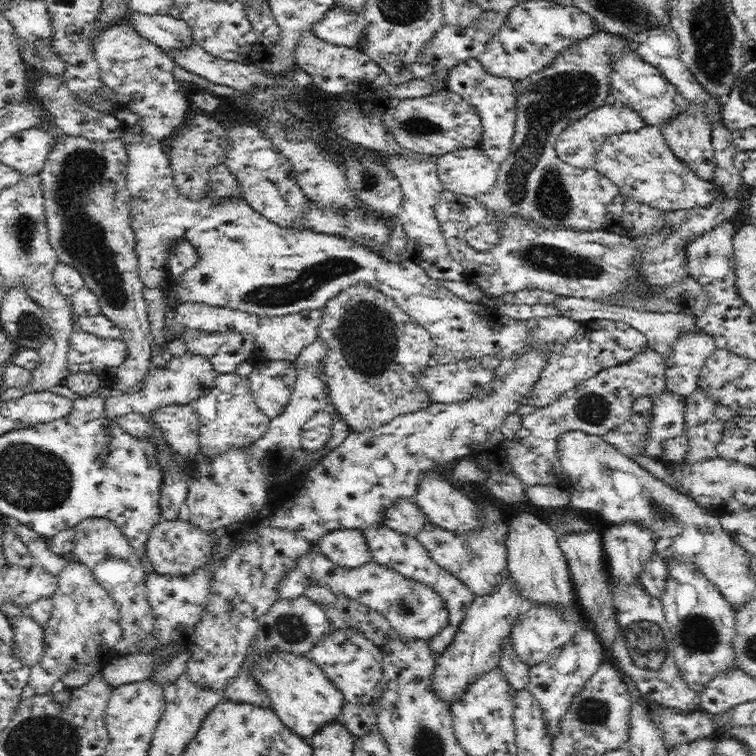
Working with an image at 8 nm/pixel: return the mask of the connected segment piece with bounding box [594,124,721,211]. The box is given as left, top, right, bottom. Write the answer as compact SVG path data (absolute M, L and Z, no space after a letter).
M647 124L632 132L611 133L596 154L594 166L598 172L606 174L614 184L618 184L626 196L660 210L705 206L721 193L712 179L700 176L690 164L672 152L657 124Z

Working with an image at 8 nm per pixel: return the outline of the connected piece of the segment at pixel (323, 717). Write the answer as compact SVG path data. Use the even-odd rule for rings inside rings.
M282 654L264 658L254 670L260 685L266 689L269 701L274 704L274 712L282 718L291 731L309 741L330 724L340 720L346 698L340 688L332 683L324 671L309 657L295 654Z

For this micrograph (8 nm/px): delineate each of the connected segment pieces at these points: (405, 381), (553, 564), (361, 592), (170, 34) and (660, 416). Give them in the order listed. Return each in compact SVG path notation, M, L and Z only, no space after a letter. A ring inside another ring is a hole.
M357 283L329 300L322 311L319 335L330 345L323 372L329 391L329 409L344 421L348 431L375 431L397 416L428 408L432 404L428 395L416 386L417 376L431 363L431 334L423 326L417 325L393 298L369 283Z
M534 512L514 514L507 523L508 532L505 538L507 569L516 579L516 584L526 601L554 600L559 601L559 604L570 604L573 601L576 603L567 560L559 545L560 536L555 528Z
M313 550L310 555L299 560L295 570L296 572L292 572L283 580L281 594L286 598L302 595L304 582L315 580L328 586L335 594L359 596L363 604L384 614L390 626L404 636L431 639L448 626L450 613L447 600L444 600L438 589L424 581L406 578L384 565L377 565L372 560L364 566L347 569L334 565L324 555Z
M129 12L128 22L138 34L161 49L172 48L173 45L190 44L191 32L185 20L179 18L175 12L140 13Z
M668 390L658 400L654 399L654 418L652 417L651 430L647 438L646 456L658 459L660 442L683 434L684 408L685 399L672 395Z

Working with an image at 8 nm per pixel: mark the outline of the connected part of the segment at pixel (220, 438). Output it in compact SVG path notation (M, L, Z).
M235 372L219 373L215 378L216 386L216 418L204 422L199 420L199 441L201 453L222 451L232 446L256 442L268 430L272 418L256 404L254 400L249 378L240 377Z

